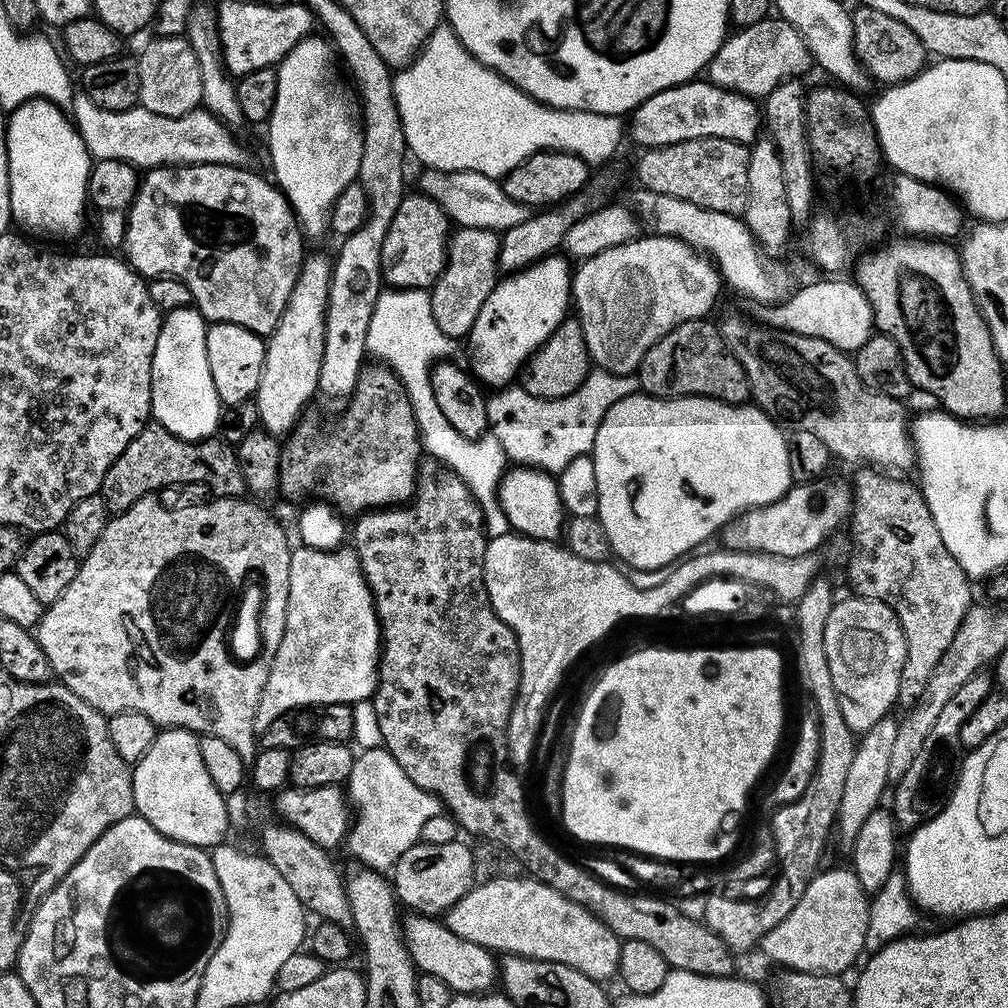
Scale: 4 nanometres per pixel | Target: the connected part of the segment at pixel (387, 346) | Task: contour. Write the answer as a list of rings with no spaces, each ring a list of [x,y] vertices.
[[[419,288],[381,291],[366,334],[367,355],[376,356],[372,358],[391,368],[403,382],[416,425],[420,428],[423,451],[466,482],[484,515],[485,533],[489,537],[505,536],[510,529],[504,508],[500,505],[500,485],[510,461],[502,450],[502,442],[491,435],[478,440],[462,438],[462,434],[446,422],[442,410],[438,410],[438,402],[434,402],[434,390],[430,386],[432,365],[453,355],[452,344],[453,337],[444,334],[438,328],[438,322],[434,322],[432,297],[427,291]]]

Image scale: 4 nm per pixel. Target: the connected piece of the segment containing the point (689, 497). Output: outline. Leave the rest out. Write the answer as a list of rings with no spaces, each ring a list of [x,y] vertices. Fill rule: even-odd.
[[[637,394],[622,398],[622,402],[614,402],[602,418],[602,426],[598,426],[598,434],[594,438],[594,446],[590,453],[594,462],[594,474],[598,477],[598,510],[602,526],[606,530],[606,538],[610,542],[615,558],[624,559],[634,568],[642,571],[654,571],[655,568],[668,568],[675,565],[685,554],[699,549],[703,540],[719,533],[724,525],[748,511],[750,508],[761,508],[778,498],[782,498],[793,487],[790,474],[790,454],[785,433],[780,433],[781,425],[769,416],[763,408],[752,402],[743,404],[727,404],[721,400],[711,400],[705,396],[677,396],[661,398],[647,394]]]

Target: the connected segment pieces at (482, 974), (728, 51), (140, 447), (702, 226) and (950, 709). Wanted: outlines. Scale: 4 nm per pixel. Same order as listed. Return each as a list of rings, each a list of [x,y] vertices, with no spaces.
[[[412,914],[409,917],[409,920],[407,917],[402,924],[404,940],[408,943],[410,958],[423,975],[442,978],[442,982],[446,982],[446,986],[450,986],[456,994],[484,994],[495,989],[492,987],[496,984],[496,972],[498,976],[497,957],[489,949],[478,946],[478,942],[466,942],[466,938],[458,938],[458,934],[454,934],[454,930],[445,927],[439,919],[419,914]]]
[[[769,18],[733,31],[708,63],[706,76],[719,88],[763,98],[782,81],[803,77],[803,72],[813,64],[812,52],[797,28],[785,20]]]
[[[149,422],[134,442],[118,454],[114,466],[106,470],[98,495],[106,502],[109,513],[115,514],[130,510],[144,496],[159,493],[159,488],[172,488],[175,484],[205,484],[216,498],[236,498],[245,491],[233,445],[219,438],[183,440],[162,425]]]
[[[637,187],[632,196],[630,207],[643,221],[647,220],[658,236],[673,236],[689,244],[695,251],[705,255],[716,265],[723,283],[737,288],[746,296],[750,296],[761,305],[773,305],[789,295],[788,276],[780,268],[774,268],[769,257],[765,255],[750,230],[744,225],[740,216],[722,214],[718,210],[706,210],[702,206],[694,206],[694,202],[686,202],[682,198],[674,198],[666,194],[651,192]]]
[[[987,671],[978,672],[974,678],[970,678],[970,682],[966,682],[954,693],[954,698],[950,698],[946,706],[942,706],[917,760],[895,785],[896,794],[890,801],[890,807],[901,829],[919,828],[933,820],[947,806],[960,777],[960,768],[964,765],[965,753],[960,746],[962,722],[966,722],[966,718],[978,710],[978,702],[982,702],[982,698],[986,698],[993,688],[993,677]]]

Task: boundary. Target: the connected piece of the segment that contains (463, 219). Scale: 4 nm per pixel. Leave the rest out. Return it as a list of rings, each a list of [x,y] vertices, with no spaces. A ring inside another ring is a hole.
[[[429,168],[421,173],[419,191],[425,196],[432,196],[453,225],[502,234],[520,222],[526,222],[530,215],[529,208],[522,202],[514,202],[514,198],[506,194],[503,183],[495,176],[478,174],[474,170],[443,172],[437,168]]]

